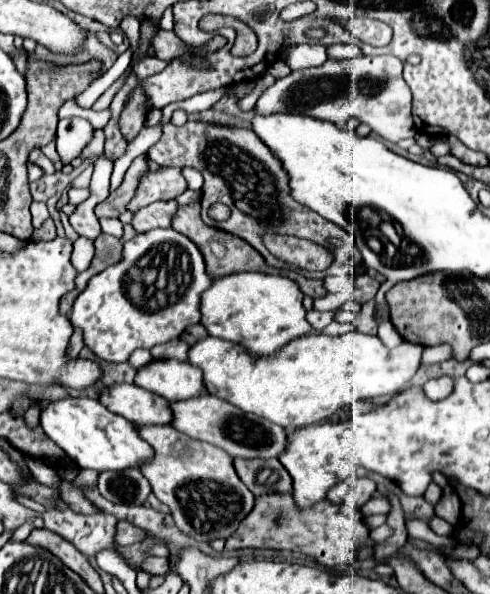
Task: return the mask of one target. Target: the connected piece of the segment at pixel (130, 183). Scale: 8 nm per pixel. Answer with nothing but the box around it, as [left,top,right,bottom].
[96,154,148,218]

